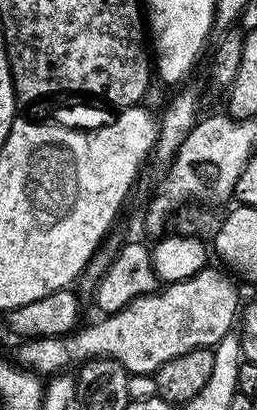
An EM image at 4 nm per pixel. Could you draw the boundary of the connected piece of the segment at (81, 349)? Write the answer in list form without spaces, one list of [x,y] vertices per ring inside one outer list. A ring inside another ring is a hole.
[[[206,267],[187,281],[162,286],[151,295],[144,295],[131,301],[119,313],[98,318],[98,323],[93,323],[90,327],[80,326],[72,335],[63,335],[59,339],[24,340],[20,344],[22,347],[17,351],[16,362],[38,376],[52,377],[62,369],[69,369],[72,363],[82,365],[91,359],[113,359],[121,363],[130,376],[152,376],[167,361],[191,349],[212,348],[225,334],[232,332],[239,315],[241,300],[239,301],[237,287],[233,283],[234,278],[228,272],[221,271]]]

